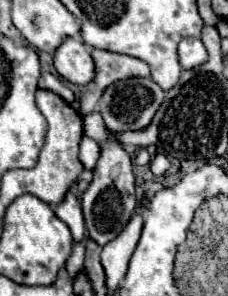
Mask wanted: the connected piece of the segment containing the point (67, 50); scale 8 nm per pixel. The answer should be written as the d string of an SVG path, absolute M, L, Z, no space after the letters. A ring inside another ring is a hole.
M66 37L62 41L62 45L54 53L54 67L66 81L78 85L86 85L88 81L92 81L92 57L84 41L78 37Z

